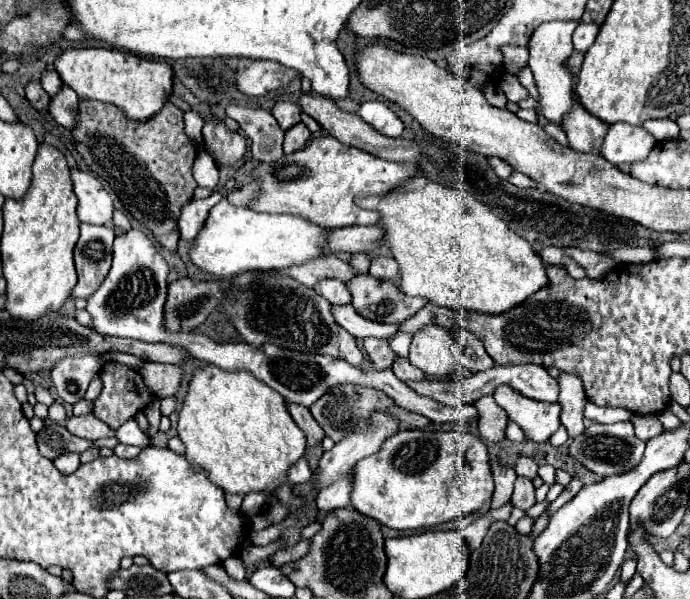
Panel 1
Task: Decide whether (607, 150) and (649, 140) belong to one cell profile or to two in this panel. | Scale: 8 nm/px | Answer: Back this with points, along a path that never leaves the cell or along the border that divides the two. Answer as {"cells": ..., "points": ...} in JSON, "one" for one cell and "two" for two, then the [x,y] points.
{"cells":"one","points":[[622,141]]}

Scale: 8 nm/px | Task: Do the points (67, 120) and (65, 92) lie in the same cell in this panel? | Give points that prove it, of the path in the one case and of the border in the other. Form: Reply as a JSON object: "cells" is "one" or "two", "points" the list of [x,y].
{"cells":"one","points":[[62,114]]}

